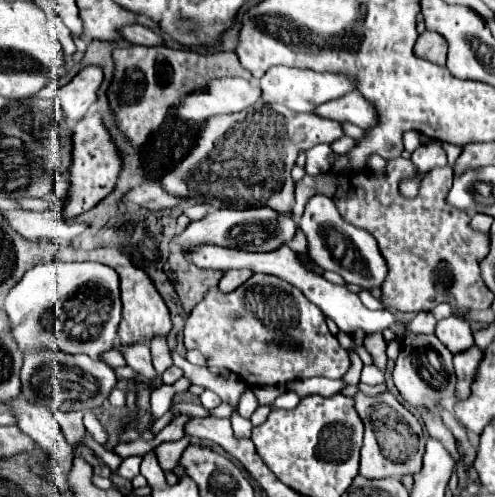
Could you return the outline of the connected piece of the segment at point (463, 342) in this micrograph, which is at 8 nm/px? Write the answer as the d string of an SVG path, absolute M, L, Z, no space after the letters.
M448 317L448 319L438 321L434 335L450 349L450 353L466 351L466 347L474 345L470 325L462 319L456 319L456 317Z

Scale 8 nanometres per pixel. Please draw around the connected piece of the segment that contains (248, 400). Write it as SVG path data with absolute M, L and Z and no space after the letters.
M248 388L244 391L242 399L240 399L240 415L242 415L242 417L250 417L256 407L258 407L258 401L256 401L254 393Z

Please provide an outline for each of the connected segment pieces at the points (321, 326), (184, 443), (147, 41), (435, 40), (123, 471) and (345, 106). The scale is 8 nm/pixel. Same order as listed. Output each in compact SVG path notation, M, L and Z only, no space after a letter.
M254 273L232 293L220 293L216 287L212 287L188 315L183 336L186 349L198 349L206 357L208 367L228 369L248 385L280 385L308 377L342 379L350 369L348 351L342 349L328 331L322 311L314 307L314 303L310 303L302 291L298 291L298 287L292 287L274 275Z
M184 433L184 437L178 439L178 441L164 441L164 443L160 443L160 445L154 449L156 455L158 455L160 467L162 467L164 471L166 471L166 469L176 469L178 459L180 459L182 451L188 447L188 443L190 443L190 435L186 435L186 433Z
M132 25L132 27L126 27L122 31L124 39L130 41L130 43L138 43L138 45L162 45L164 43L164 37L154 31L154 29L146 29L146 27L140 27L140 25Z
M424 31L414 47L416 55L436 63L436 65L446 65L446 39L440 35L434 35L434 31Z
M140 455L126 457L126 459L122 459L120 467L116 469L116 475L130 481L130 479L134 479L134 477L140 473L140 463L142 463L142 457L140 457Z
M352 91L340 99L328 101L324 105L320 105L314 113L334 119L334 121L348 121L354 123L362 129L370 129L378 125L378 111L374 109L372 103L368 103L360 91Z

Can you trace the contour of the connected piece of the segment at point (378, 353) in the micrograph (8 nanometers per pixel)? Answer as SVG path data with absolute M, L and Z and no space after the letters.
M368 335L366 339L364 339L364 347L366 347L366 351L372 355L372 359L374 359L374 365L380 369L380 371L386 371L386 361L388 361L388 357L386 357L386 341L384 341L384 337L382 335Z

